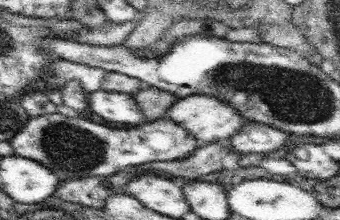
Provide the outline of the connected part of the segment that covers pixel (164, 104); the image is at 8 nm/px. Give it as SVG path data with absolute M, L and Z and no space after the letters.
M153 86L143 90L139 89L133 97L142 110L145 123L169 119L168 110L177 100L175 94Z

